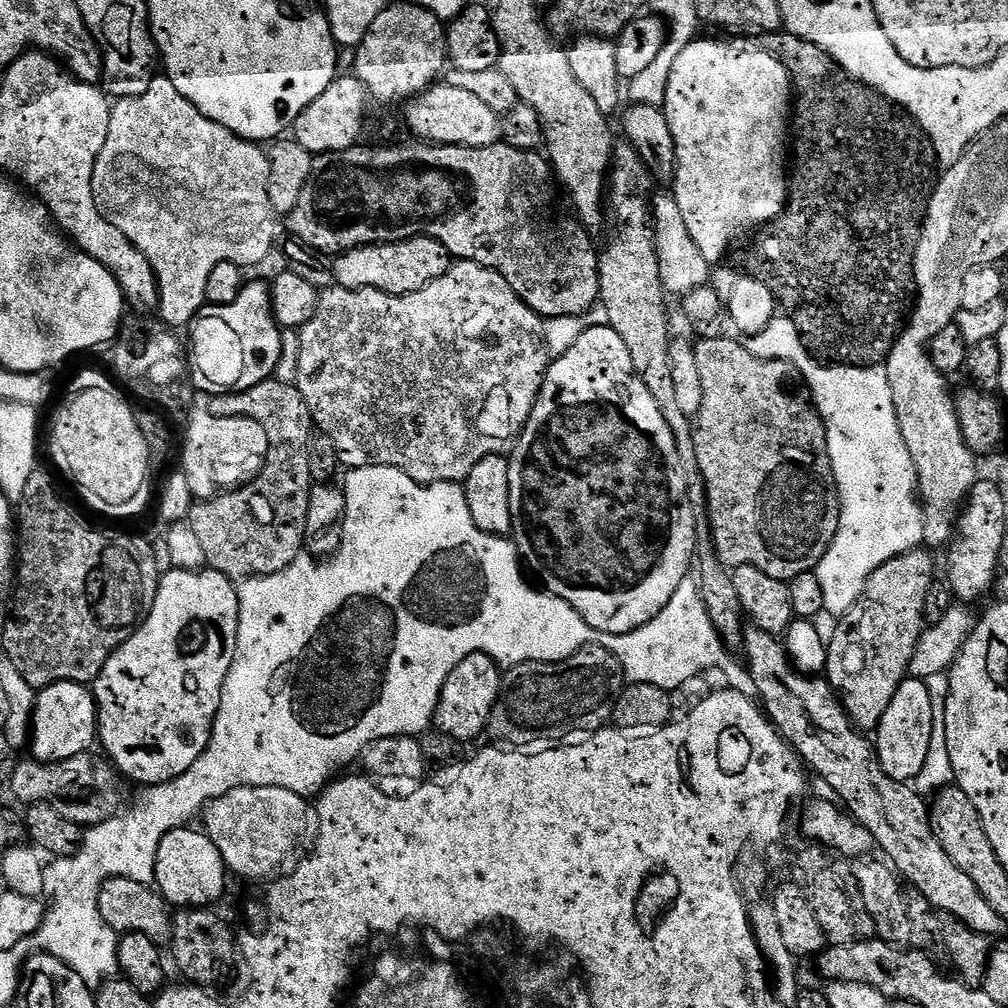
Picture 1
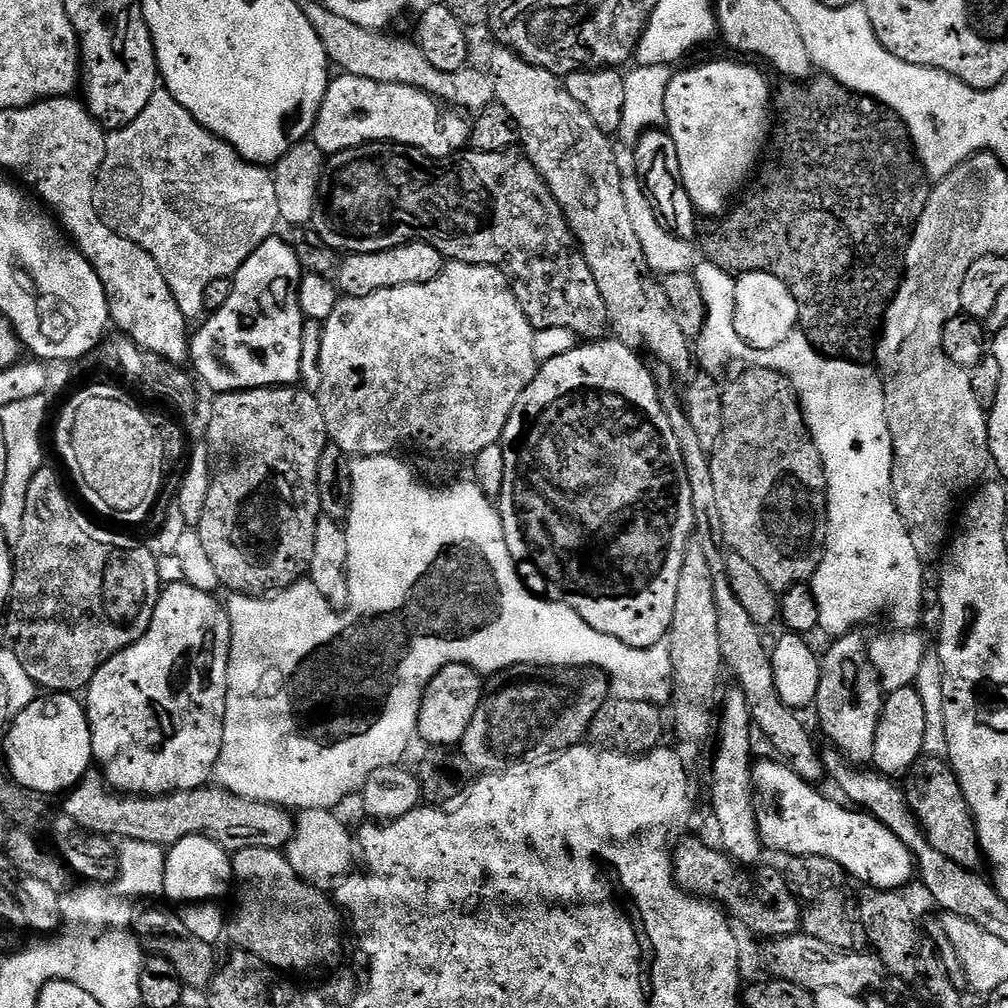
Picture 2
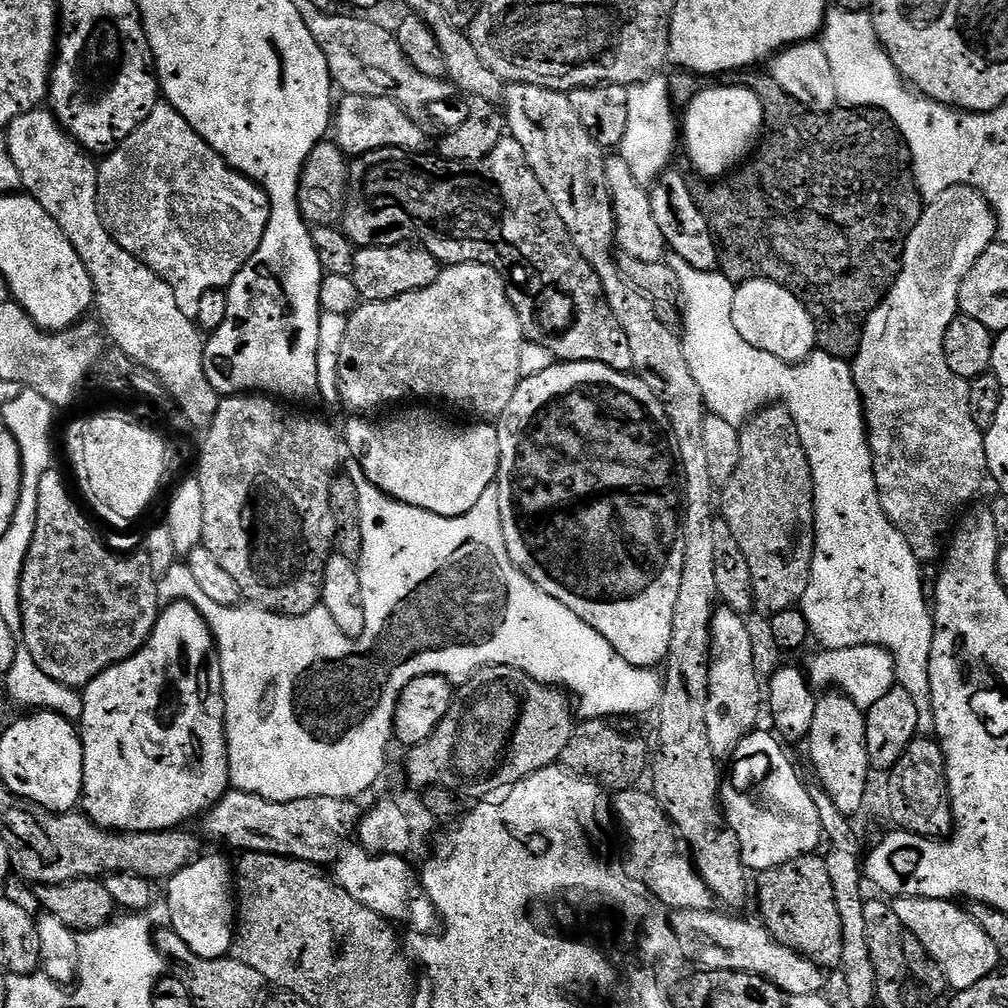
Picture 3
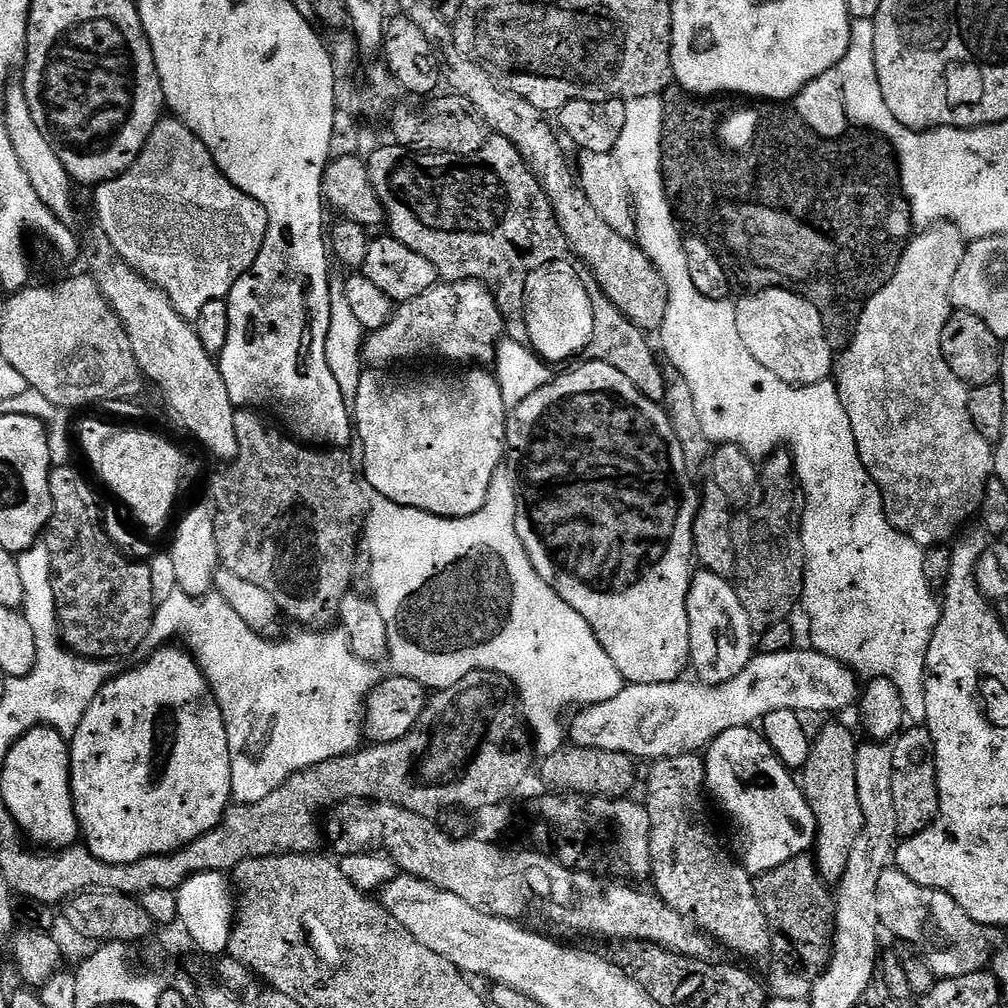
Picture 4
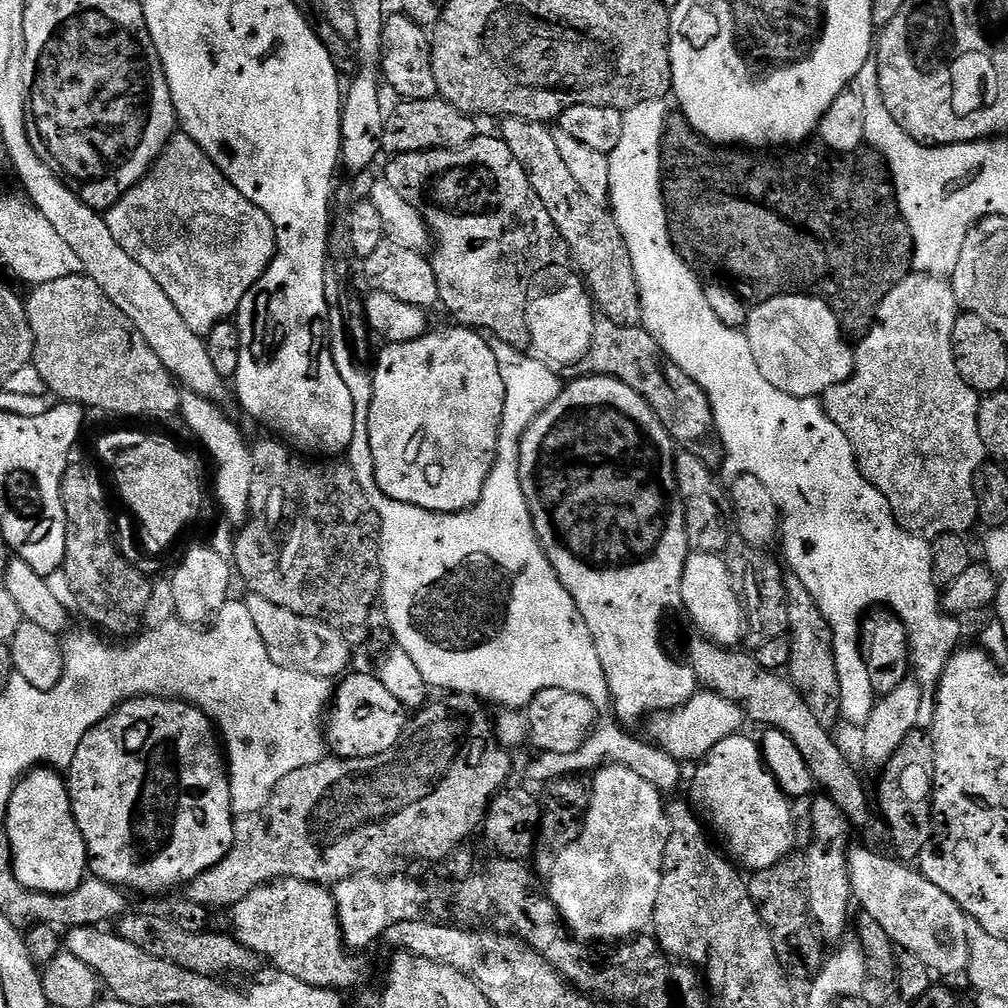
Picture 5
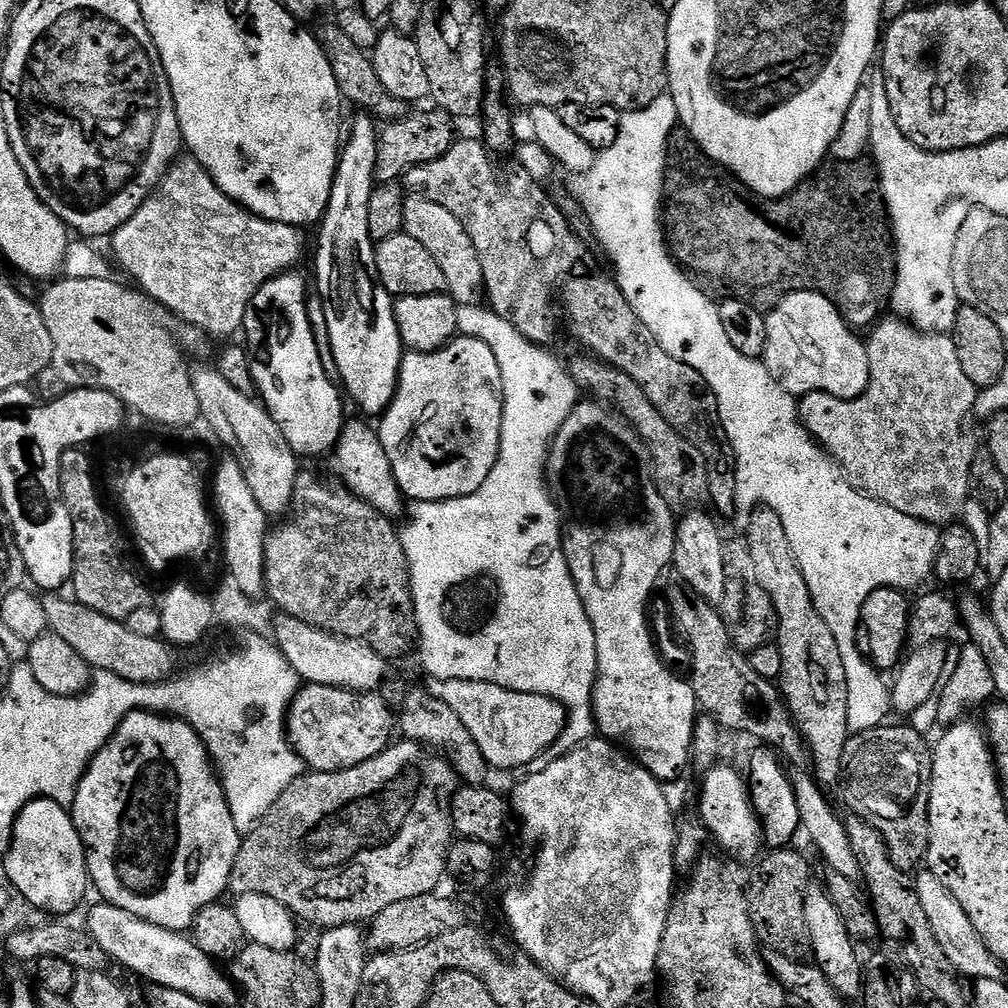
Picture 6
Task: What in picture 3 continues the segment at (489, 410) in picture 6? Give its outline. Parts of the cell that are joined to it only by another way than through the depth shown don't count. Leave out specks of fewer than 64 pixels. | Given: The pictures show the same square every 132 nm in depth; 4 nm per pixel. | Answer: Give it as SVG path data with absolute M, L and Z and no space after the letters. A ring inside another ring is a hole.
M404 412L401 416L392 416L389 420L380 420L377 424L371 424L368 418L352 418L348 424L348 429L342 432L346 441L346 448L352 451L354 459L360 463L363 479L368 480L379 492L386 493L393 500L401 500L404 504L409 504L415 508L421 508L427 512L433 512L439 516L461 516L470 511L474 506L478 506L478 498L486 494L486 490L497 483L500 471L500 447L498 446L498 430L496 424L492 422L468 422L472 424L447 424L444 420L439 420L432 412Z

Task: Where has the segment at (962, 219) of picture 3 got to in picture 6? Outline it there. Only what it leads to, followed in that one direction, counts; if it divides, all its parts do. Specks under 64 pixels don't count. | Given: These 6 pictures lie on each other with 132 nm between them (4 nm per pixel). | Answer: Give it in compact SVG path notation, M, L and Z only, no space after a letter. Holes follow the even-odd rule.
M903 318L881 319L879 323L871 329L872 337L867 337L868 357L870 358L870 382L866 390L858 398L853 400L843 400L834 398L825 392L811 392L799 397L798 407L800 410L800 423L804 429L810 433L813 440L839 464L848 481L860 492L868 496L873 496L878 502L886 506L894 506L894 510L899 510L901 514L910 514L910 518L918 518L927 524L937 526L948 526L961 519L966 502L970 499L970 466L978 454L978 448L972 441L972 436L968 433L968 419L973 419L976 411L976 393L978 389L970 378L962 371L962 362L958 362L958 350L952 340L951 335L939 332L922 332L918 328L912 327Z

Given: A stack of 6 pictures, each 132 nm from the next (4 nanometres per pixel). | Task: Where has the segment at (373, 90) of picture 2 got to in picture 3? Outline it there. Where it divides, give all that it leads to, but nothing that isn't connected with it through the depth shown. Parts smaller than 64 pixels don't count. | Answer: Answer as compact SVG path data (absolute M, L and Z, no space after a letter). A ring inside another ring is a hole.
M345 95L344 100L334 108L334 142L348 158L364 156L379 148L403 148L406 152L420 152L423 149L424 132L416 123L393 100Z

